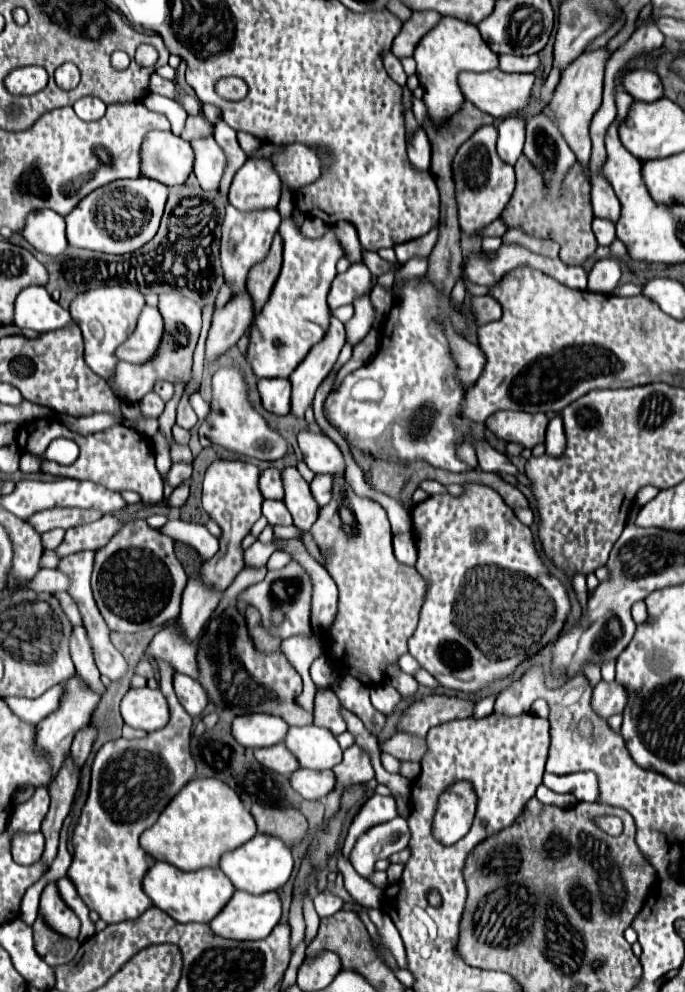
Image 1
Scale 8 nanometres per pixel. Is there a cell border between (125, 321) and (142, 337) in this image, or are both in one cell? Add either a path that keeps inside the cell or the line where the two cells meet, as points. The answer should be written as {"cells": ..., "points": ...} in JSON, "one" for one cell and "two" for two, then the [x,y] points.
{"cells":"two","points":[[119,360],[115,354],[116,349],[123,345],[124,341],[127,341],[128,337],[131,336],[143,309]]}

